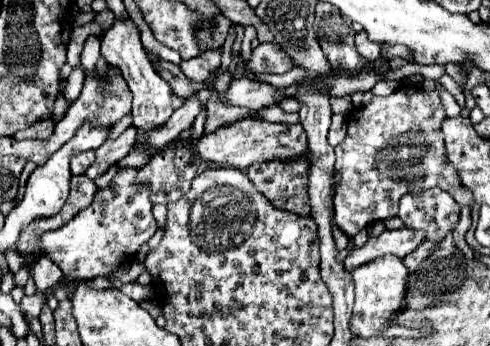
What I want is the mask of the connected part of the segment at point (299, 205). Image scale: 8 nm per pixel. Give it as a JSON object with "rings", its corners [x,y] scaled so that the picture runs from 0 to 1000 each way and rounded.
{"rings":[[[610,457],[602,468],[553,462],[541,474],[508,480],[508,514],[529,555],[561,590],[569,607],[602,613],[610,624],[631,624],[631,468]]]}

